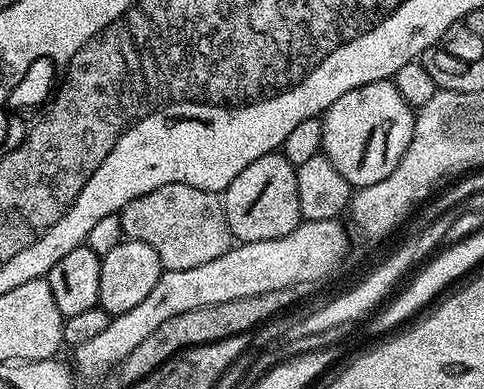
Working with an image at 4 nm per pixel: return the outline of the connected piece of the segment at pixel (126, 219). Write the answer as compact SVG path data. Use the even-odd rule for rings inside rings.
M167 184L134 198L119 213L127 239L146 242L158 254L164 270L190 270L202 262L214 262L233 247L234 237L226 222L223 199L217 193L198 190L198 186Z

